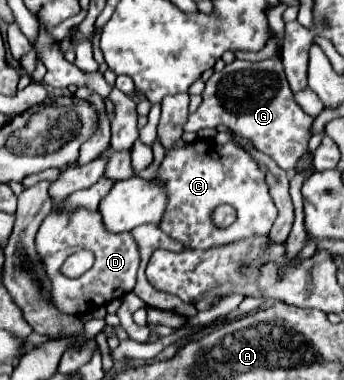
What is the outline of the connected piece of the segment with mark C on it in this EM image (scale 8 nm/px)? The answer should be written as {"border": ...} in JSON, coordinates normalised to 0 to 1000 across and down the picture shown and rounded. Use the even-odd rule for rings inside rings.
{"border":[[[578,363],[555,379],[503,389],[485,400],[456,453],[456,468],[485,489],[491,526],[462,600],[503,632],[520,632],[538,653],[578,658],[654,647],[735,621],[776,621],[805,574],[805,547],[765,463],[753,432],[677,374],[637,379],[619,363]],[[637,537],[677,537],[689,553],[689,579],[654,605],[625,600],[608,574]]]}

